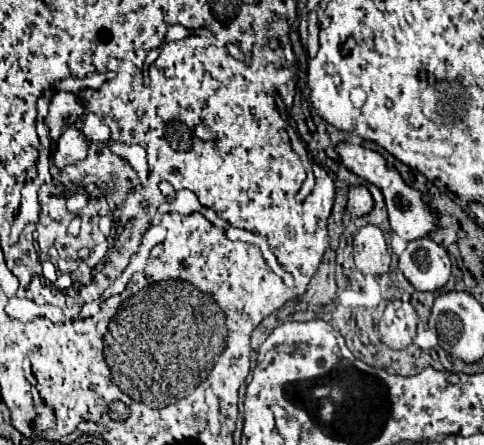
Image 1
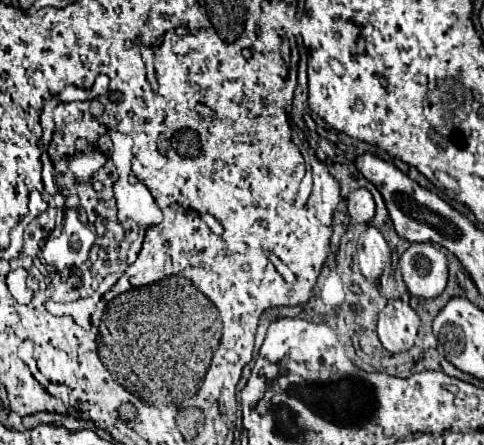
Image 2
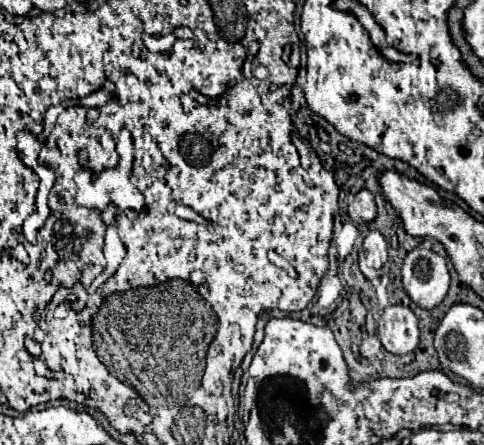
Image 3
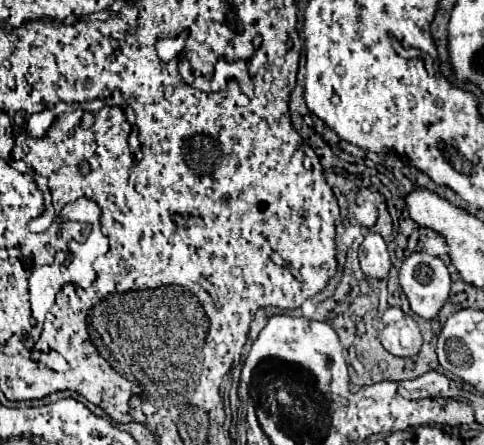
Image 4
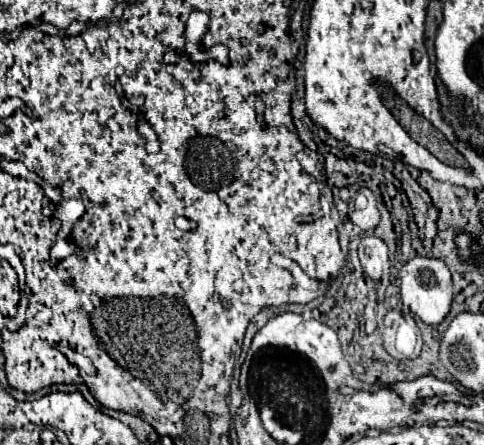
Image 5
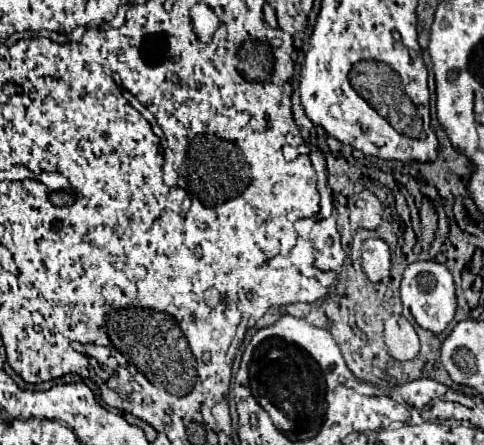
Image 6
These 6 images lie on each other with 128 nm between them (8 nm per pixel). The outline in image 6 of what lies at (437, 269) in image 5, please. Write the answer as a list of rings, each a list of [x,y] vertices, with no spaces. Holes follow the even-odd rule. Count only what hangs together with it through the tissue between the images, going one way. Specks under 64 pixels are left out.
[[[434,260],[428,262],[412,262],[402,276],[402,286],[400,286],[400,296],[402,296],[402,304],[406,304],[414,316],[414,320],[438,334],[442,330],[446,330],[446,326],[452,322],[454,312],[456,312],[456,294],[454,294],[454,280],[450,270]]]

